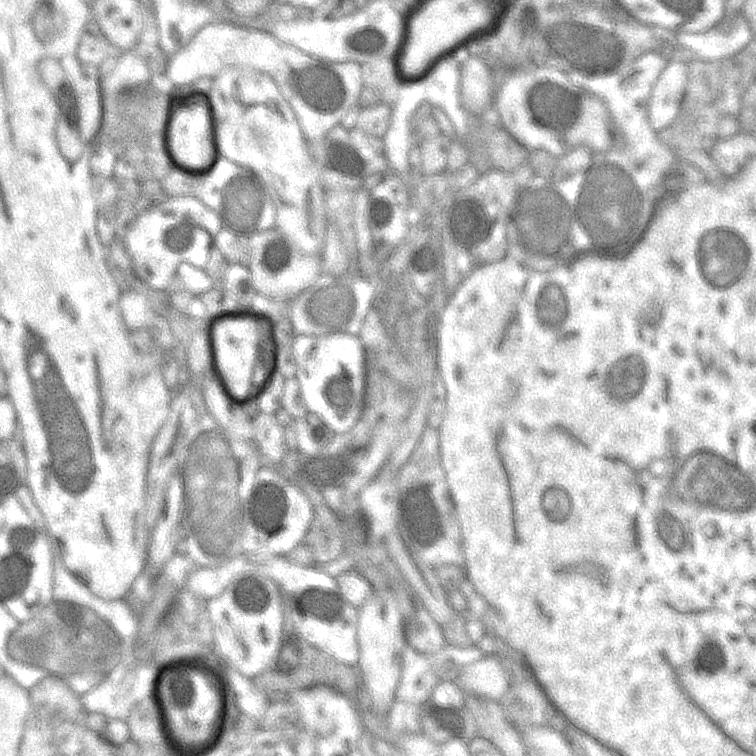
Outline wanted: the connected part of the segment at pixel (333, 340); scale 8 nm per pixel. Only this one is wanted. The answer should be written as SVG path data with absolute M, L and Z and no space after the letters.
M296 335L293 354L297 365L295 377L308 411L317 414L335 434L350 431L365 409L365 352L358 335Z

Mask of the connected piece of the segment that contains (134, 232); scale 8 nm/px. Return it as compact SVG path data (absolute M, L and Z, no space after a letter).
M169 196L166 201L139 215L131 223L125 231L123 244L136 267L137 277L153 289L167 291L181 263L187 262L198 267L207 264L210 247L214 245L213 239L222 229L222 223L213 210L194 196Z

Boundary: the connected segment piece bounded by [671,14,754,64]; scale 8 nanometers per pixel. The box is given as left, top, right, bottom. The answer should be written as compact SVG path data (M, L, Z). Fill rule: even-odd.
M737 15L730 25L722 22L700 33L676 33L673 61L688 64L694 59L721 60L742 51L753 39L751 27L743 15Z

